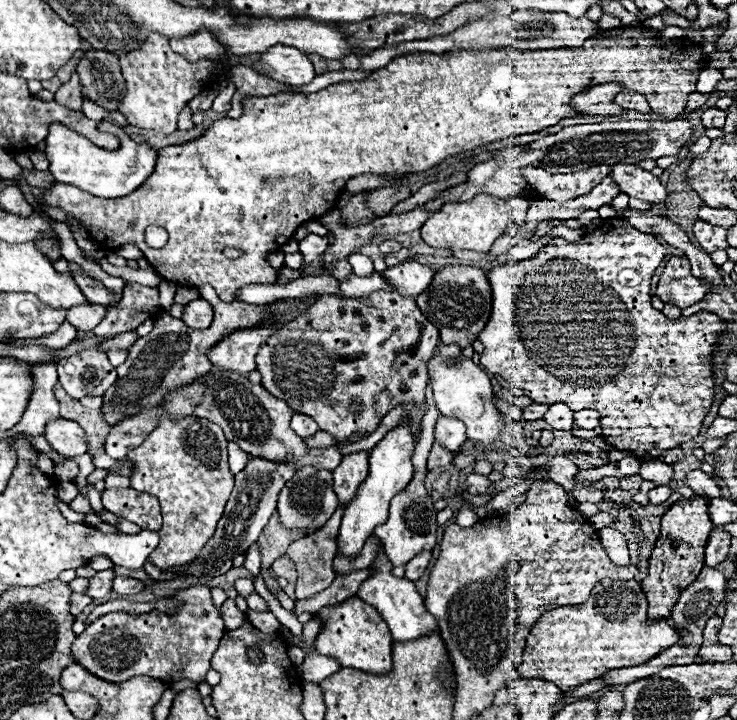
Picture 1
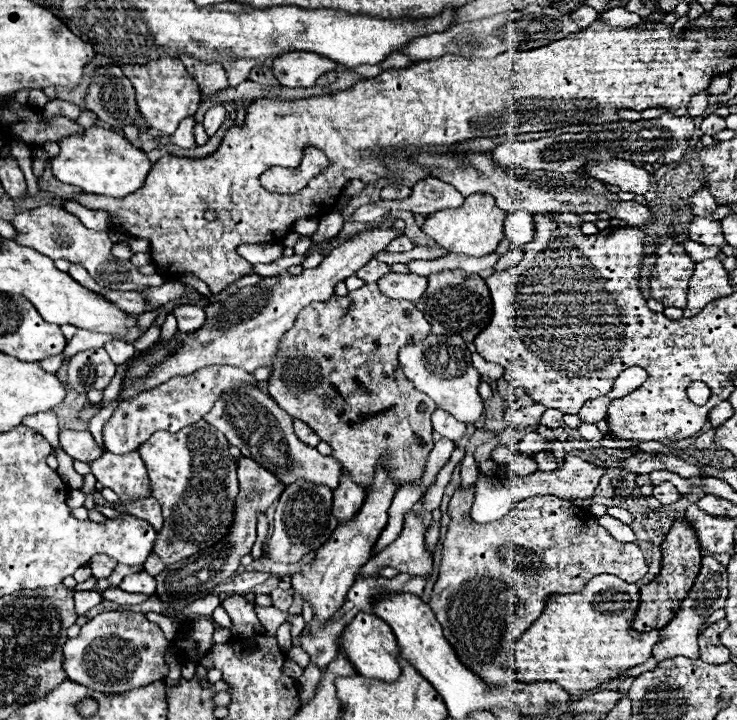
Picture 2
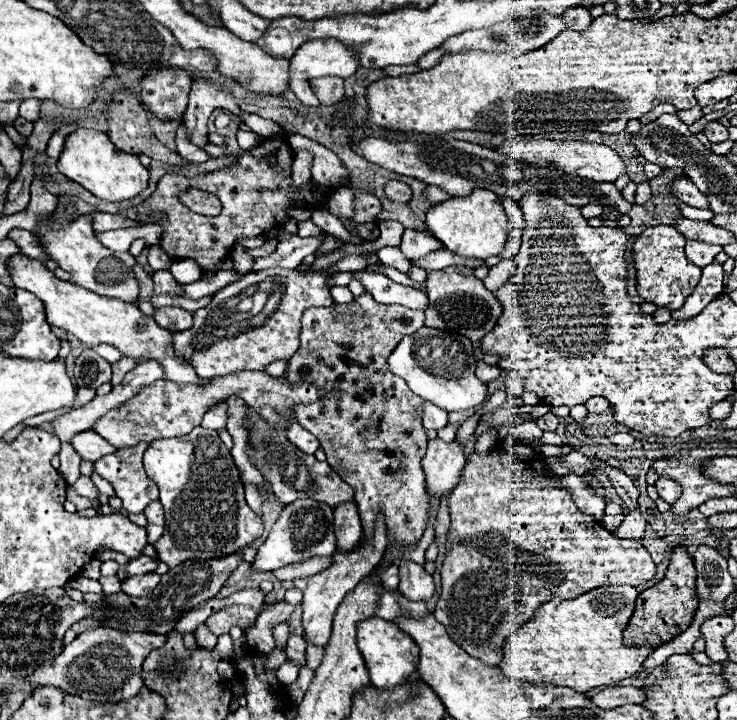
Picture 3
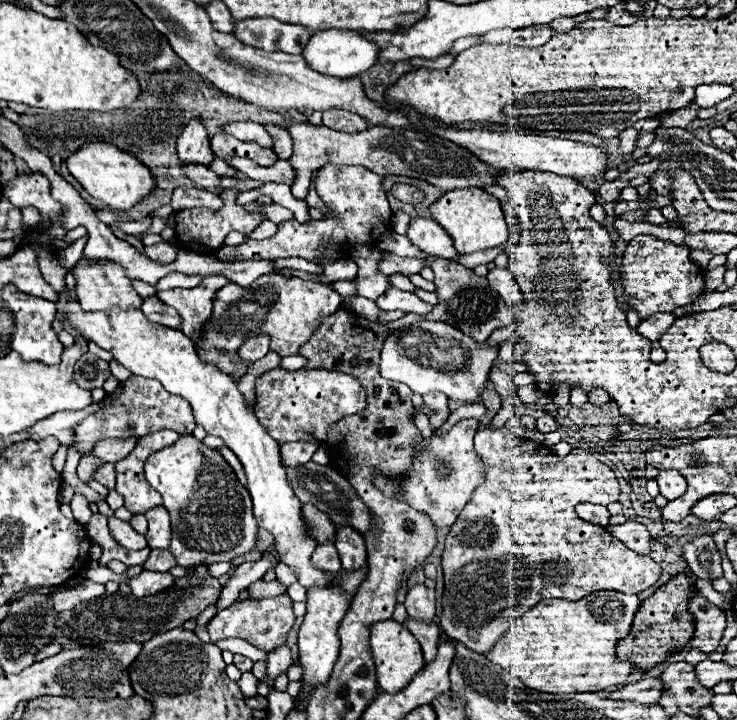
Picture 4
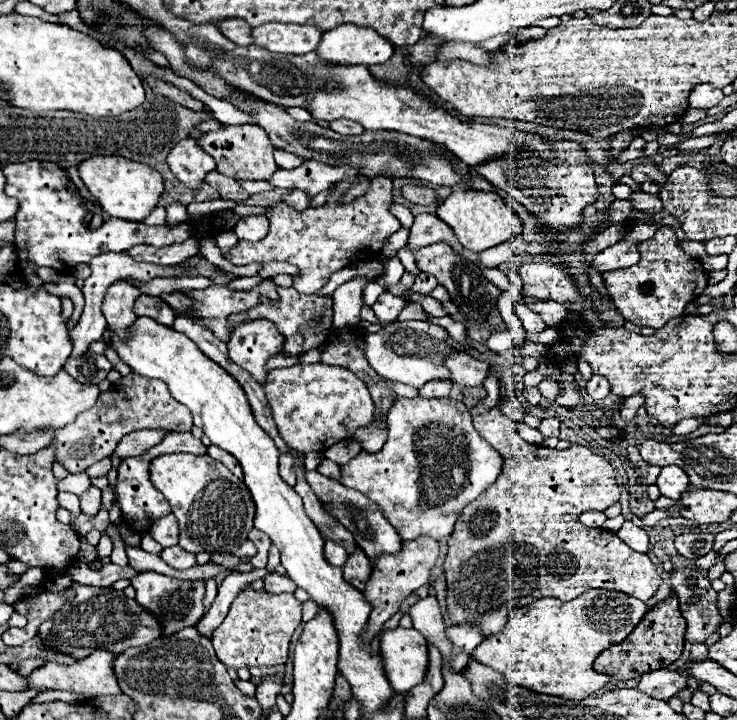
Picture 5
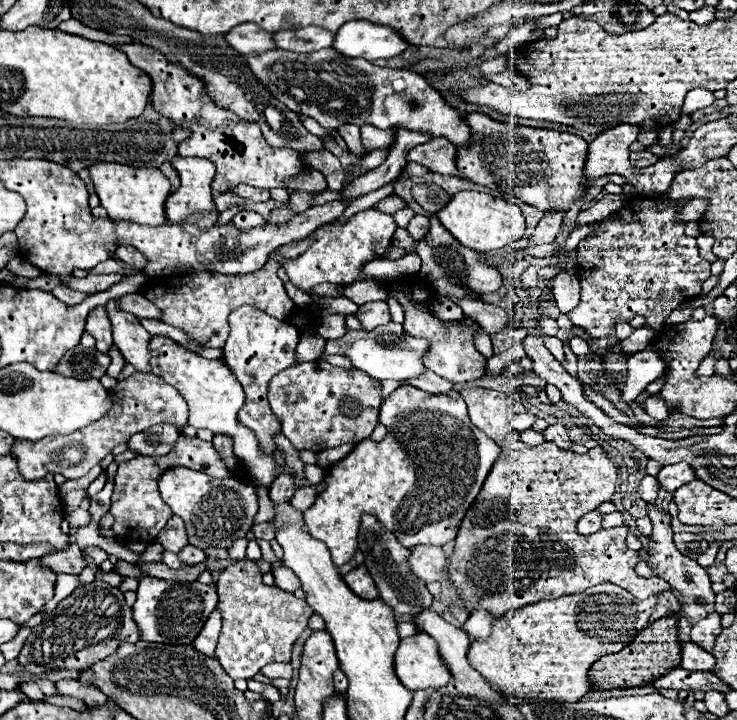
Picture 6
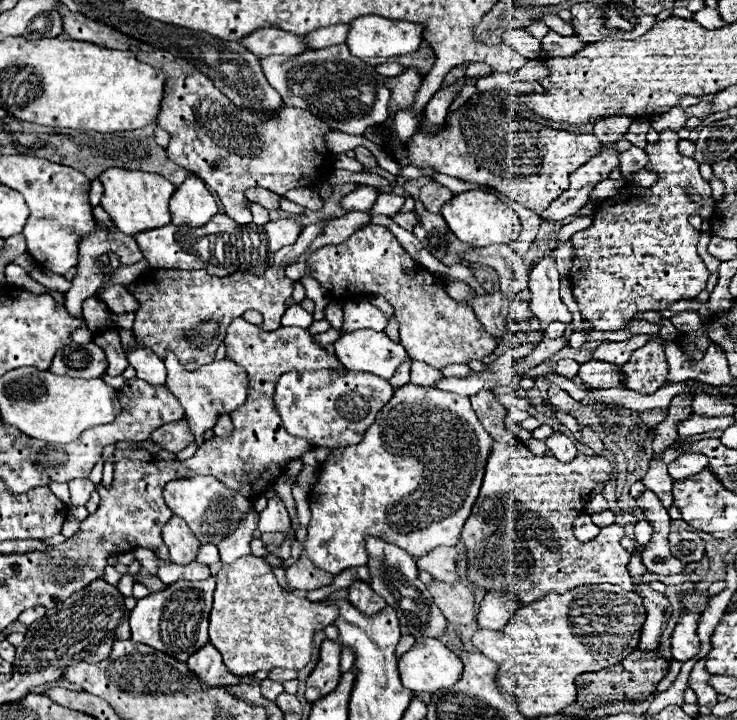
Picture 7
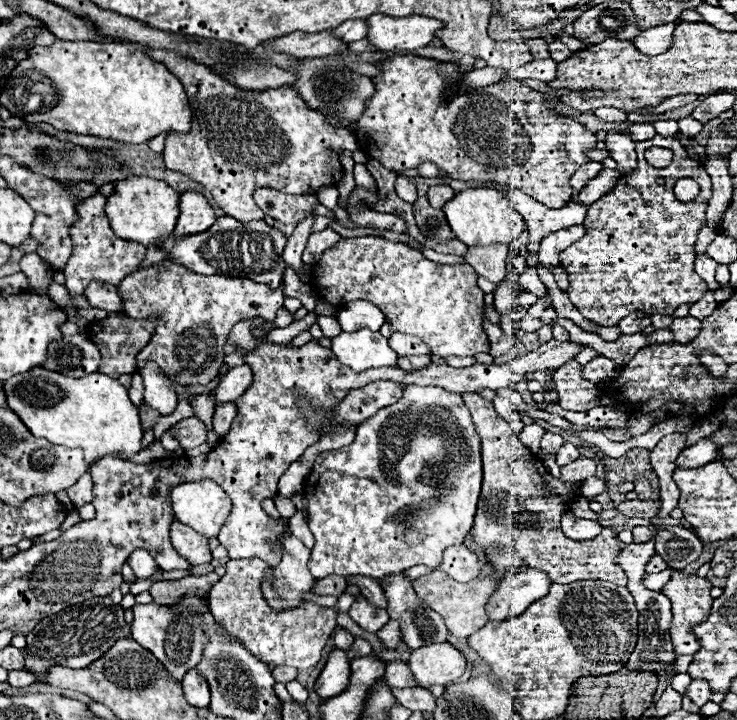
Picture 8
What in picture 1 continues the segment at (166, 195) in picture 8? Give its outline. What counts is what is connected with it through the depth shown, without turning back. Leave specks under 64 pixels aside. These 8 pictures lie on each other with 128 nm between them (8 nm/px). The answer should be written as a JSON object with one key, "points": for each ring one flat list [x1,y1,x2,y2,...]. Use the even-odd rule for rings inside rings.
{"points":[[102,120,96,128,100,132,110,132,118,136,120,146,116,150,104,150,94,146,88,138,72,132,70,128,64,128,62,124,52,124,46,138,46,156,50,160,50,172,60,184,76,186,100,198,122,198,140,188,140,184,152,174,158,154,146,142,136,144,128,138,128,134,124,134,122,128,110,122]]}

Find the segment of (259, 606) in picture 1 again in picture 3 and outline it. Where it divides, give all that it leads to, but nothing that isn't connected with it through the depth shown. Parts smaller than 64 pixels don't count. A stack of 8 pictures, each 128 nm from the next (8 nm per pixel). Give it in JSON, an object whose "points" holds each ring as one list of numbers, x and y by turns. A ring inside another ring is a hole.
{"points":[[278,624,274,626,274,640,276,640,276,648,282,650,288,642,288,624]]}

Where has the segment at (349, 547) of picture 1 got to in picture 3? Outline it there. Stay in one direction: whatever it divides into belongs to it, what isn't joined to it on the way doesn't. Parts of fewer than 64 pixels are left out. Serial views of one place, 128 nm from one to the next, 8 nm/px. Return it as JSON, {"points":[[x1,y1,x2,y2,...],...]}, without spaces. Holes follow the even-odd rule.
{"points":[[378,516,376,520,376,530,374,530,374,538,372,542,364,542,362,546,358,546,352,552,336,552,334,554,334,562,332,566,328,566,324,572,316,574,316,576,308,576,308,578,300,578,294,580,294,586,298,586,304,592,304,600,302,600,302,610,304,610,304,618,302,618,302,626,304,626,304,636,320,648,328,646,330,640,330,632,332,632,332,618,338,610,338,606,342,604,344,596,362,580,366,578,382,560,382,554,386,550,386,526,384,526,384,516]]}

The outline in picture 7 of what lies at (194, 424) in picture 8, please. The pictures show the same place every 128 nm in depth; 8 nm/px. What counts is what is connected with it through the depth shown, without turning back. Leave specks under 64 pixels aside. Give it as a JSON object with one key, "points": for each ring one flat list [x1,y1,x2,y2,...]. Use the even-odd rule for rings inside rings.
{"points":[[178,420,178,422,170,422,170,424,160,426,152,434,150,440,158,442,164,450,176,454,176,452,184,450,188,444,194,442,194,434,192,434,192,430,190,430,190,426,188,426,186,420]]}

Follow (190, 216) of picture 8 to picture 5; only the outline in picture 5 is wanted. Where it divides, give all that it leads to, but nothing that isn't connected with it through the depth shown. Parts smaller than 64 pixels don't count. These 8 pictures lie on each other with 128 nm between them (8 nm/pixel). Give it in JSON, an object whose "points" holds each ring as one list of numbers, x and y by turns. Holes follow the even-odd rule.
{"points":[[192,136,180,140,180,144,176,144,176,148,172,148,172,152,168,154,166,162,174,176,190,190,198,190,204,184,206,174,216,170,216,162,212,160,212,156,202,152,196,146,196,138],[172,202,166,206,166,214,168,214,168,226,176,226,178,222,186,220,186,206,182,206,180,202]]}

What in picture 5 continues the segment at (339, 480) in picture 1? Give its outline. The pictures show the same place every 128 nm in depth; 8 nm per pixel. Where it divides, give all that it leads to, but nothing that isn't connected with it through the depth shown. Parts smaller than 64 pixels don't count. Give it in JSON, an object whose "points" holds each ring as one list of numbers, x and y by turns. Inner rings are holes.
{"points":[[356,550,348,562,342,566,344,570,344,580,348,584,352,584,356,590,364,592,366,588,366,582,370,580,370,574,372,574,372,564,368,560,368,556,364,556,362,550]]}

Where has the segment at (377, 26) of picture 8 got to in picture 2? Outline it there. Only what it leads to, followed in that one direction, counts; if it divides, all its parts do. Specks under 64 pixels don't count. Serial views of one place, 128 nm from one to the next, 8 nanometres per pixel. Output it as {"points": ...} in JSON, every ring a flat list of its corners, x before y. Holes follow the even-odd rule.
{"points":[[290,52,276,60,272,72,286,88,312,88,320,76,334,72,338,66,326,56,316,56,316,52]]}

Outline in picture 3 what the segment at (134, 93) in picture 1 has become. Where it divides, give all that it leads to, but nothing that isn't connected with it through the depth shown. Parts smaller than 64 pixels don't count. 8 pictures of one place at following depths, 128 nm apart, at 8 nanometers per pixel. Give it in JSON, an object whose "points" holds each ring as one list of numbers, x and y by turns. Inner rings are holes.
{"points":[[160,68,154,70,152,76,140,80,142,100,160,120,174,120,182,116,188,106,190,84,192,80,186,70]]}

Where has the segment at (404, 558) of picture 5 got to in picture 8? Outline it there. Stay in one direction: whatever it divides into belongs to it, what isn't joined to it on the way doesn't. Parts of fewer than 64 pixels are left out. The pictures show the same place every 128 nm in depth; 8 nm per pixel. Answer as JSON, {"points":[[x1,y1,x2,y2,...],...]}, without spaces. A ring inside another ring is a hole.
{"points":[[460,544,460,546,450,546,444,550,444,560,438,566,438,570,446,572,458,582,470,582,478,578,478,574,482,572,482,566,484,564,478,558,478,554,466,548,464,544]]}

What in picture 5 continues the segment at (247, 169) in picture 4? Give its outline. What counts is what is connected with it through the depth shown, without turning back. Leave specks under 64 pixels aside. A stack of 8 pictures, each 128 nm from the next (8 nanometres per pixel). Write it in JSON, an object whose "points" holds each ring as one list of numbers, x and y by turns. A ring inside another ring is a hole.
{"points":[[308,160,306,164,292,168,292,170,280,170,276,176,272,176,272,186,286,188,286,190,304,190,308,196,316,196,322,190,328,190,332,182,356,178,360,176,358,168,350,166,326,166,316,160]]}

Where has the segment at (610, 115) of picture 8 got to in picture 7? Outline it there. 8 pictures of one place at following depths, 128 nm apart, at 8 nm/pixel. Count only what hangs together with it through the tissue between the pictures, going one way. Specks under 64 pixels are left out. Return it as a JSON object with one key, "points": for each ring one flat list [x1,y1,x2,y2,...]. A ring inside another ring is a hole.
{"points":[[604,116,604,118,596,120,594,134,598,138,604,138,606,134,612,136,614,140,600,140,600,144,612,144,612,142,620,140,624,136,624,132,628,132,630,124,632,124,632,118,628,118,628,116]]}

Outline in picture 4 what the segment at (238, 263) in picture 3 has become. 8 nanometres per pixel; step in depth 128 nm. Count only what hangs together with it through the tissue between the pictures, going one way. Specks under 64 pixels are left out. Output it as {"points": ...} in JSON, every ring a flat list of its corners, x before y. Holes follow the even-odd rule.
{"points":[[210,276,208,280,202,280,196,288,172,288,162,290,156,296,180,314,182,318,180,330,196,342,212,316,212,296,224,284,228,284,224,276]]}

